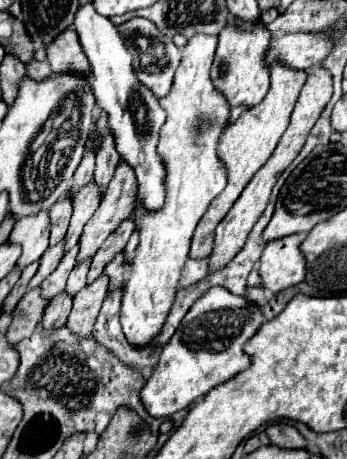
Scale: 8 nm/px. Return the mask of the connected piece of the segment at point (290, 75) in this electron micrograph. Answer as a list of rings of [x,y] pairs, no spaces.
[[[273,64],[271,66],[271,88],[269,88],[267,96],[263,98],[263,102],[257,104],[255,108],[245,110],[235,120],[235,124],[231,124],[227,128],[227,132],[223,132],[223,136],[219,138],[219,160],[223,160],[223,164],[227,168],[227,188],[209,204],[205,216],[197,224],[197,230],[195,230],[193,242],[191,242],[191,252],[189,252],[191,258],[207,258],[211,254],[213,232],[215,232],[217,224],[225,218],[225,214],[235,204],[235,200],[239,198],[243,188],[255,176],[255,172],[273,154],[279,138],[287,130],[289,116],[293,112],[293,106],[295,106],[295,102],[299,98],[299,92],[301,92],[305,80],[307,80],[307,74],[303,70],[291,70],[291,68],[285,68],[281,64]]]

